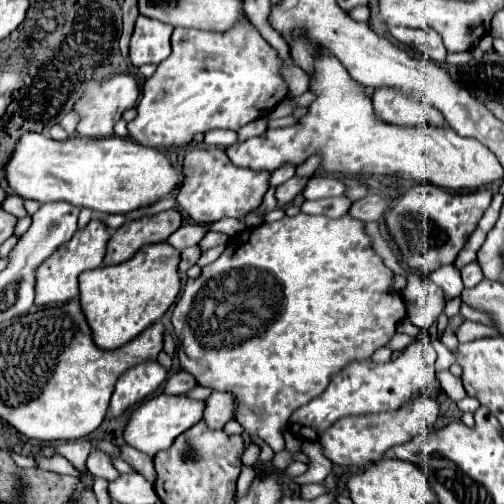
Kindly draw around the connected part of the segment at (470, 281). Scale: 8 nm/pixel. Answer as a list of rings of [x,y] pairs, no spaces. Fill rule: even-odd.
[[[473,261],[473,263],[467,263],[465,267],[461,267],[461,277],[463,277],[465,287],[475,287],[483,279],[483,273],[481,273],[479,263]]]

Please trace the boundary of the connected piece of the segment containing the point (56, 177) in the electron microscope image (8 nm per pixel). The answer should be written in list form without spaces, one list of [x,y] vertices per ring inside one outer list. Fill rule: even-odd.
[[[27,131],[19,137],[9,161],[5,163],[5,179],[7,185],[23,199],[35,199],[39,203],[47,201],[67,201],[77,207],[89,207],[93,211],[101,211],[103,215],[113,213],[129,213],[133,209],[155,203],[157,199],[169,195],[177,183],[183,181],[183,169],[171,165],[169,159],[151,147],[143,147],[139,143],[121,139],[121,137],[71,137],[65,141],[55,141],[45,133]]]

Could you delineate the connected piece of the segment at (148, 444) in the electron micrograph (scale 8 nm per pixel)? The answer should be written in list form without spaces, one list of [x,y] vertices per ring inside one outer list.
[[[165,393],[155,395],[151,399],[143,401],[137,409],[133,409],[133,413],[129,415],[129,421],[125,425],[125,431],[123,431],[123,439],[127,445],[153,457],[153,455],[157,455],[157,451],[163,451],[165,447],[173,445],[173,439],[177,439],[177,435],[181,435],[183,431],[187,431],[189,427],[199,423],[203,417],[203,409],[205,409],[203,401],[195,401],[185,395],[181,395],[181,397],[173,397],[173,395],[165,395]]]

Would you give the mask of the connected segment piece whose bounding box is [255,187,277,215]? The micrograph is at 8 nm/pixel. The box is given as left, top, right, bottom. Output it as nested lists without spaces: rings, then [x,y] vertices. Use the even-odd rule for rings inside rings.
[[[269,187],[269,191],[265,193],[265,199],[263,199],[263,203],[255,209],[255,213],[259,213],[259,215],[265,215],[265,213],[269,213],[269,211],[273,211],[277,207],[277,199],[275,199],[275,187]]]

